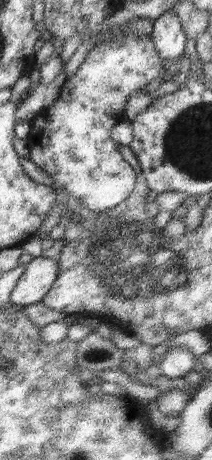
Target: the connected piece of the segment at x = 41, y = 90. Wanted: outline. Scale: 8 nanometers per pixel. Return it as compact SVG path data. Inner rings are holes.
M65 68L58 73L58 77L48 85L37 84L33 90L24 96L19 102L18 111L16 111L16 121L23 121L24 117L37 114L42 109L48 108L59 97L59 91L64 81L66 81Z

